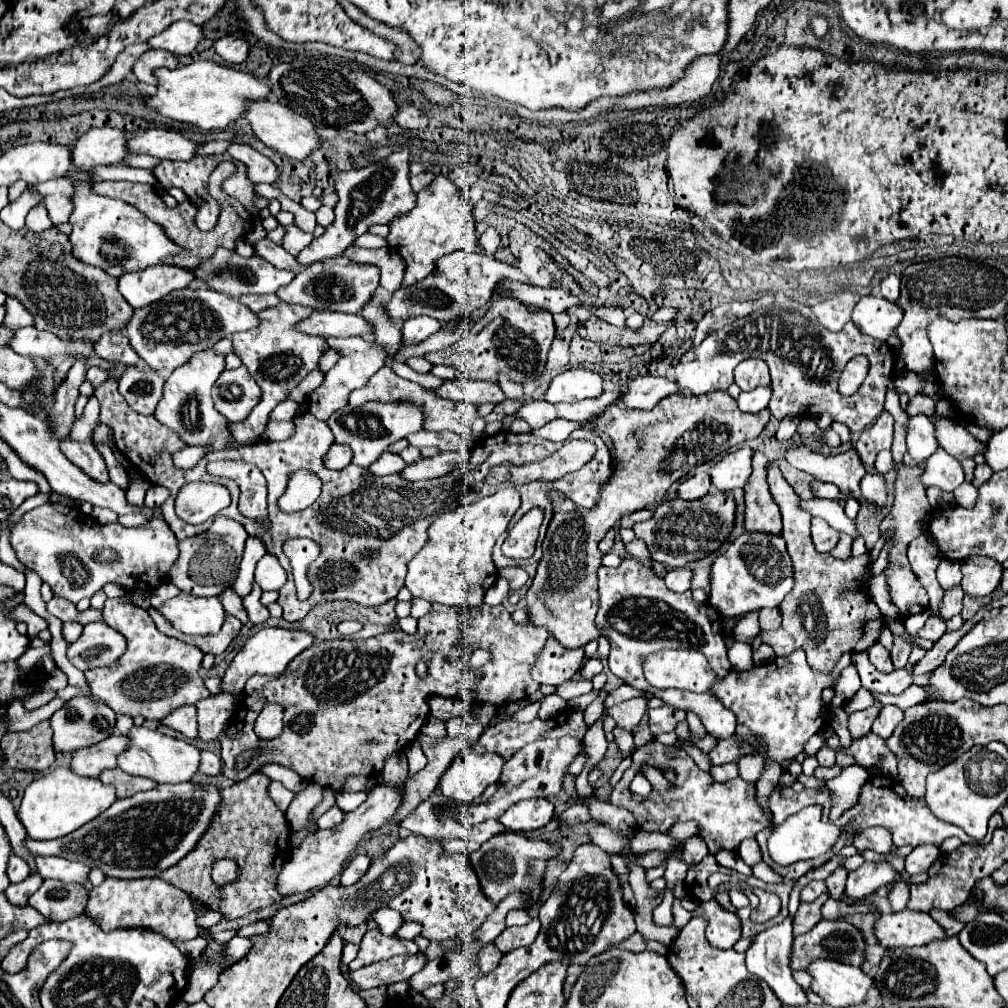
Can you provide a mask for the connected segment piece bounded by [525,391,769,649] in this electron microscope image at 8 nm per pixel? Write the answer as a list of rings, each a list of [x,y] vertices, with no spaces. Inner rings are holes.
[[[725,391],[701,397],[675,393],[661,399],[651,411],[619,409],[617,405],[607,407],[593,423],[599,431],[607,433],[617,447],[613,477],[603,485],[601,499],[593,509],[579,511],[577,505],[561,493],[551,495],[555,515],[543,541],[543,557],[537,575],[525,595],[531,625],[547,627],[547,631],[567,649],[579,649],[597,639],[601,635],[595,627],[599,607],[597,569],[601,567],[603,557],[597,543],[623,515],[649,507],[655,499],[663,499],[673,481],[683,479],[695,467],[727,453],[735,445],[755,439],[767,421],[767,409],[755,415],[743,413],[739,411],[737,401]]]

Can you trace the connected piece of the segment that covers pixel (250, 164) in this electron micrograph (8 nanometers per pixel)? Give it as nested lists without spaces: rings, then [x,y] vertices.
[[[233,143],[227,153],[237,159],[237,161],[243,161],[247,165],[247,171],[249,171],[249,179],[253,183],[275,183],[279,179],[279,169],[277,165],[267,159],[265,155],[261,155],[259,151],[255,151],[253,147],[249,145],[239,145],[239,143]]]

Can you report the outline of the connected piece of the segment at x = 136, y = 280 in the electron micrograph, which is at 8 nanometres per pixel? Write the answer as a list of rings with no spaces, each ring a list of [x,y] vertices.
[[[155,265],[145,267],[135,273],[127,273],[119,277],[119,293],[125,297],[125,301],[133,307],[145,307],[153,301],[163,299],[175,289],[185,289],[195,279],[191,271],[179,269],[179,267],[167,267],[167,265]]]

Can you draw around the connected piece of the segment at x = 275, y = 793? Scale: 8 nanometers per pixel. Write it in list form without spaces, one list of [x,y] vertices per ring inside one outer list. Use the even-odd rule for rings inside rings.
[[[271,781],[271,785],[269,785],[269,795],[271,795],[271,799],[275,801],[275,805],[277,805],[281,811],[287,811],[287,807],[289,807],[289,803],[291,803],[291,799],[293,799],[293,793],[287,791],[287,789],[283,787],[283,783],[279,783],[279,781]]]

